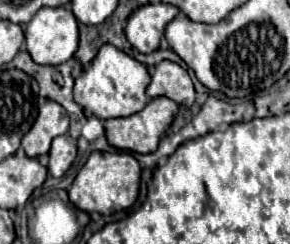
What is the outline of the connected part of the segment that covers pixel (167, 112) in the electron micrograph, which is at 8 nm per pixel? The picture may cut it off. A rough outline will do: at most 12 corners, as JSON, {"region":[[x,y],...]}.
{"region":[[157,97],[127,119],[107,119],[113,147],[153,153],[177,117],[177,103]]}

